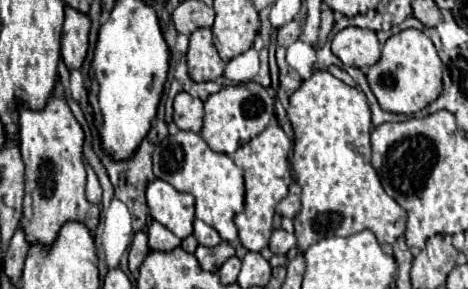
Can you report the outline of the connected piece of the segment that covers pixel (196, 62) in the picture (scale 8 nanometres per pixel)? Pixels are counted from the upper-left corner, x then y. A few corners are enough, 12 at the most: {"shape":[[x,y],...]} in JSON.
{"shape":[[210,28],[192,32],[186,58],[194,82],[218,80],[226,66]]}

